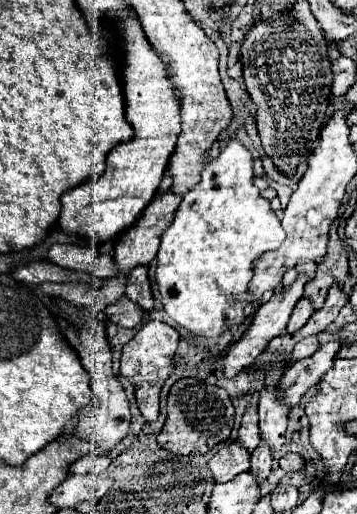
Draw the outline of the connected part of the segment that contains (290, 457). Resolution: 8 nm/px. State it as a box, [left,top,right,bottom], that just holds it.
[279,453,305,471]

